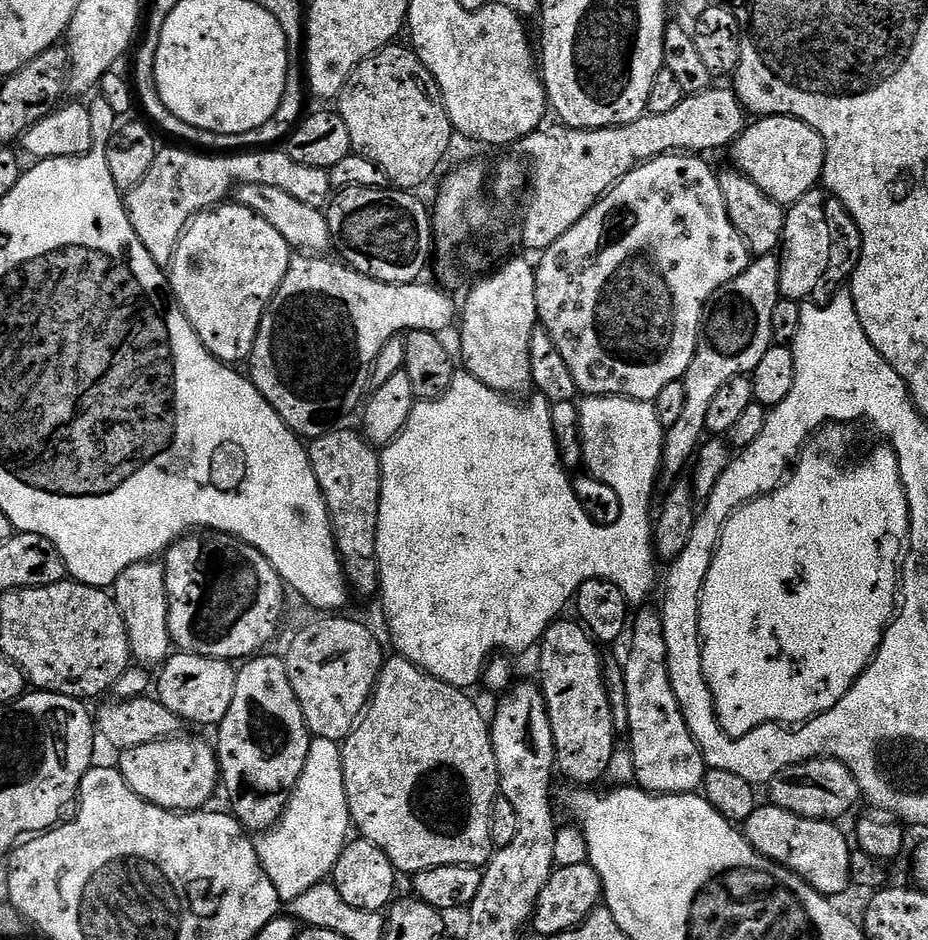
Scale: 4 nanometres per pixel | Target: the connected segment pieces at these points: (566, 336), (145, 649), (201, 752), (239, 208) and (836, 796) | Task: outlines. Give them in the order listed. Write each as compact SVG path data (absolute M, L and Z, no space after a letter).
M669 154L667 156L656 156L652 160L647 160L645 164L636 165L636 167L631 168L630 171L628 171L628 173L605 194L605 196L601 196L600 201L597 202L579 222L574 226L570 226L570 230L566 230L566 234L562 234L562 238L555 240L549 248L543 249L541 256L544 257L541 258L540 264L538 260L538 263L535 265L536 314L539 323L547 329L550 334L552 341L556 346L557 355L562 358L562 362L566 362L566 366L570 366L570 374L574 374L574 382L581 393L587 394L588 396L626 396L629 400L647 400L652 402L655 401L656 396L663 388L670 386L670 382L683 380L684 375L688 373L690 362L696 353L696 344L700 341L702 325L706 319L706 309L712 297L715 296L716 292L722 286L726 286L726 282L730 282L734 278L741 276L748 268L749 264L752 263L754 259L753 253L750 251L748 244L744 241L742 234L736 228L734 222L730 218L730 214L726 210L726 198L722 194L722 186L720 185L717 169L712 169L704 160L707 159L700 154Z
M163 563L132 564L126 570L122 570L114 585L114 599L128 627L128 641L133 657L137 661L145 660L140 661L145 665L159 665L167 660L173 642L172 635L168 632L168 591Z
M169 738L155 740L142 746L125 748L119 753L118 767L124 780L146 802L172 812L195 812L204 804L221 783L220 761L211 743L204 740Z
M224 202L201 212L185 228L170 265L172 294L200 335L202 343L217 360L236 366L239 365L239 360L247 361L251 357L264 311L286 278L293 255L293 249L289 248L286 238L282 238L282 234L278 234L278 230L274 230L266 218L235 202Z
M821 758L804 760L801 764L786 766L766 785L771 803L782 810L790 810L802 818L839 821L856 803L861 803L860 787L854 774L840 760Z

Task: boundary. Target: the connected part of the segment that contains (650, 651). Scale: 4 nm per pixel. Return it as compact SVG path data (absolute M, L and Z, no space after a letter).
M635 613L630 624L632 645L628 648L628 661L623 661L625 676L626 702L629 706L629 722L627 739L632 739L632 768L636 771L635 783L645 792L653 794L692 794L703 785L706 765L700 748L694 742L690 730L686 726L686 718L678 706L678 698L674 698L674 686L670 686L668 673L668 651L666 650L666 634L661 613Z

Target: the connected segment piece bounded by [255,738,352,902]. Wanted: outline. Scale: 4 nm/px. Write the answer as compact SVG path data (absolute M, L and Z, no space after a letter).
M313 739L306 766L289 795L283 816L271 828L261 831L260 840L258 836L255 841L260 864L270 882L274 882L274 890L278 890L281 901L290 902L331 877L332 867L338 862L345 844L349 843L348 828L350 832L351 824L352 815L348 812L348 799L344 789L344 753L341 745L334 740Z

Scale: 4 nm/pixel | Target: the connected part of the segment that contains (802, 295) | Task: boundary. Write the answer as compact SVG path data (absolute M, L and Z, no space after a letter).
M813 190L787 209L784 217L784 239L780 262L780 295L785 301L807 301L824 280L832 264L832 228L828 225L828 212L824 209L825 193Z

